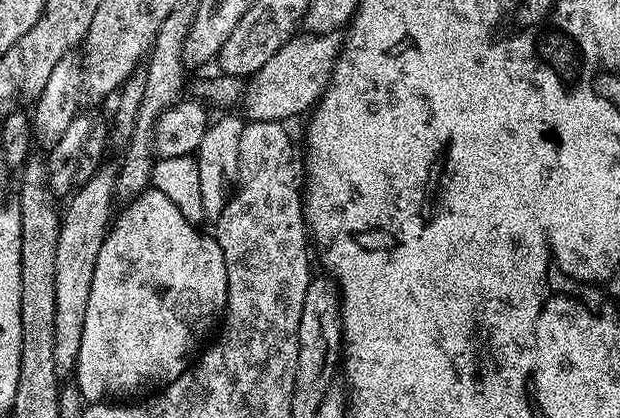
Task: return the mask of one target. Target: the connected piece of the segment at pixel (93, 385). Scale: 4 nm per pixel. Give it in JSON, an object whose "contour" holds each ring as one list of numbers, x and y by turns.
{"contour":[[155,190,141,193,135,199,127,201,122,208,124,209,121,212,119,209,114,223,109,227,108,236,102,242,102,250,98,250,98,262,94,266,94,282,90,282,90,302,86,306,86,326,82,326,82,346,78,350,74,369,74,383,79,388,81,396,88,402,107,401,108,392,132,392,143,384,160,386,178,379,190,367,194,353,205,343,204,335,208,331,211,333,217,327,218,317,224,311,224,303,228,301,226,262,215,235,208,233,207,236,206,233,200,232,204,230,191,224,182,214,182,210,178,210,178,206,174,206,174,202,166,198,166,194]]}

